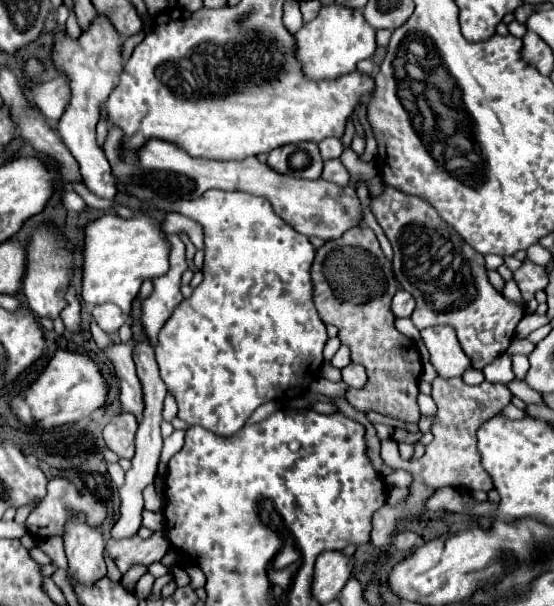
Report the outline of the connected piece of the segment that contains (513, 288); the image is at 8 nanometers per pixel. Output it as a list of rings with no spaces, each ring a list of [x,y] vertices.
[[[508,281],[506,287],[502,289],[502,295],[508,299],[508,301],[514,301],[514,303],[522,303],[522,293],[518,289],[518,285],[514,281]]]

